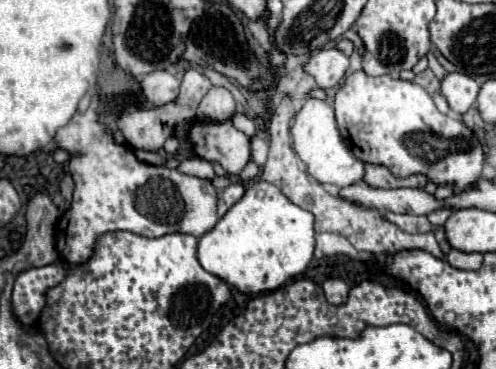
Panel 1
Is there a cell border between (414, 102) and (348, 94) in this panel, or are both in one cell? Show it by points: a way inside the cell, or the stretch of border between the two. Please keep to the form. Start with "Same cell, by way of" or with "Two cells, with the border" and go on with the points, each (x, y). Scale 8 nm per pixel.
Same cell, by way of (374, 103)

